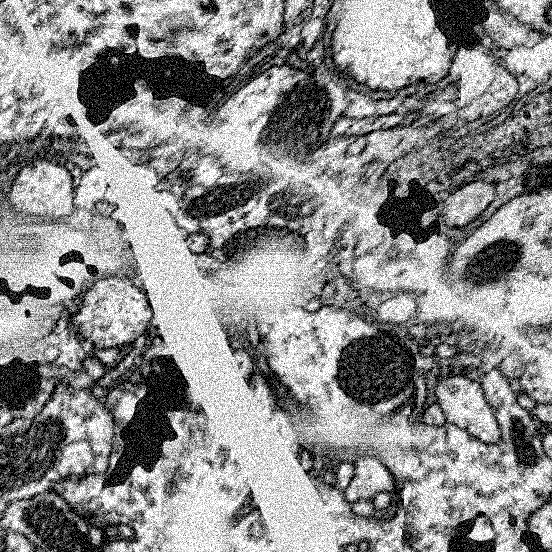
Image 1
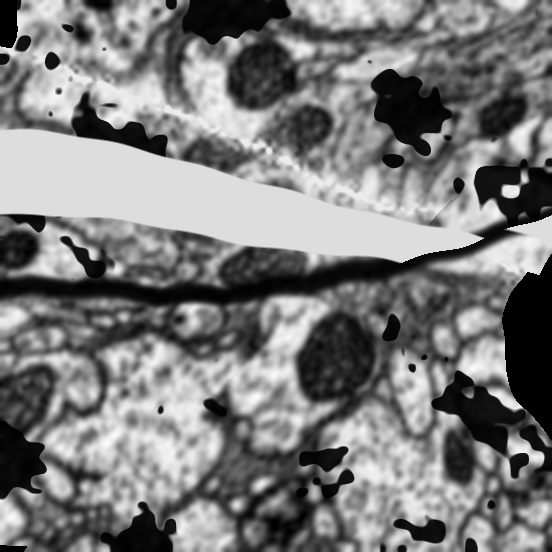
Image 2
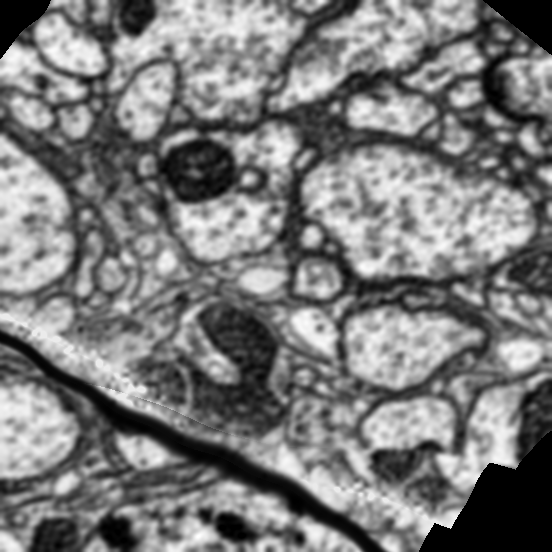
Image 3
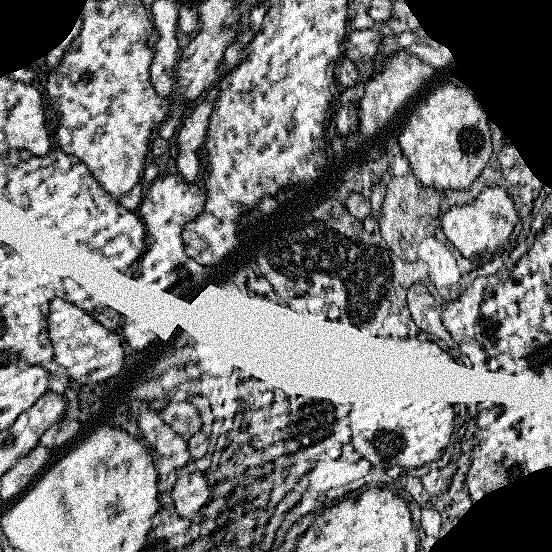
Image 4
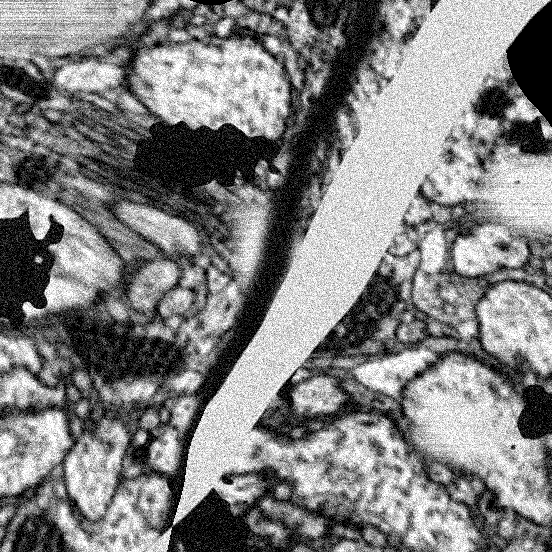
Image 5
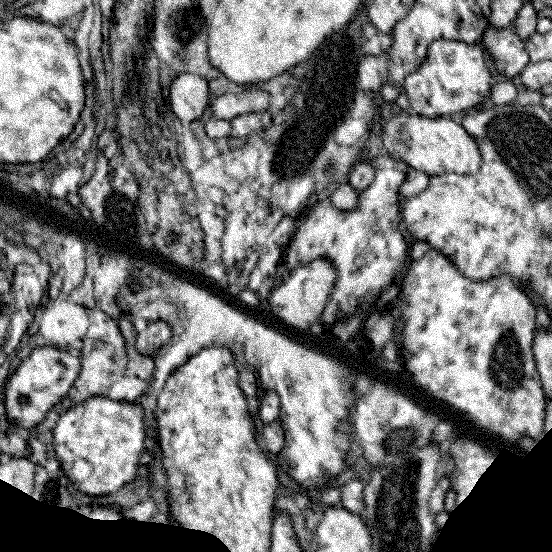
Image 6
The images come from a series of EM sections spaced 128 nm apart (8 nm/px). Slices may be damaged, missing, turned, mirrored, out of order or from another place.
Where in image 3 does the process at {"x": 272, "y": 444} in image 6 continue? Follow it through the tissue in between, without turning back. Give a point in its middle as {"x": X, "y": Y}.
{"x": 503, "y": 303}

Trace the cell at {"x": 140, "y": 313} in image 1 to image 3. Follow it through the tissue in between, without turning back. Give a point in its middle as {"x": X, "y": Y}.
{"x": 390, "y": 348}

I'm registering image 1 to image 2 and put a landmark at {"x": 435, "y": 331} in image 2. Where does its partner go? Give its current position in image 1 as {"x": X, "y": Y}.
{"x": 488, "y": 355}

